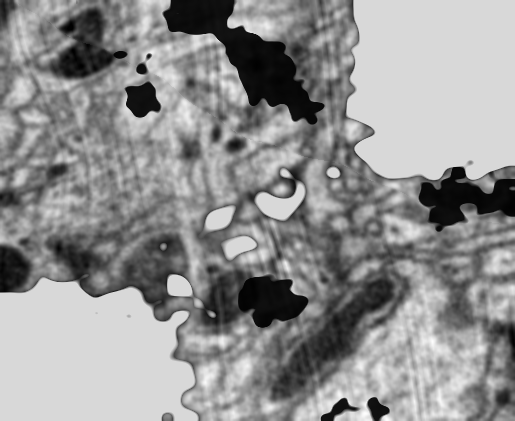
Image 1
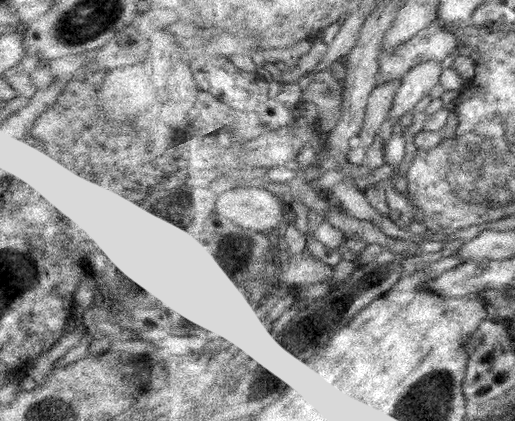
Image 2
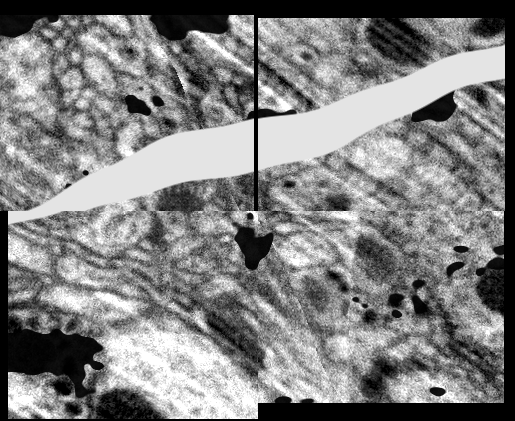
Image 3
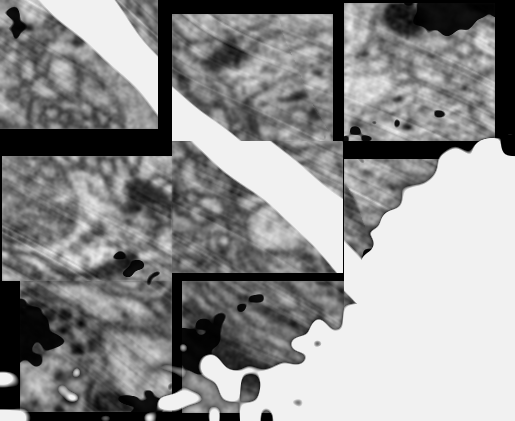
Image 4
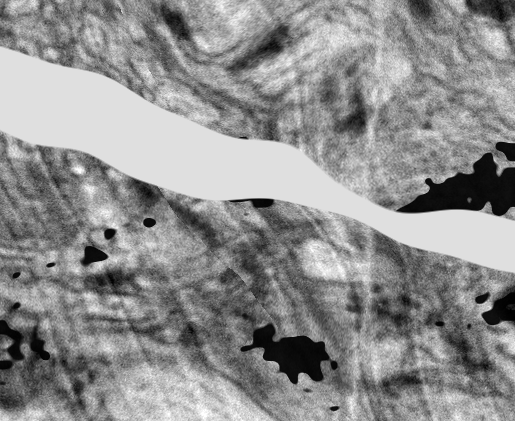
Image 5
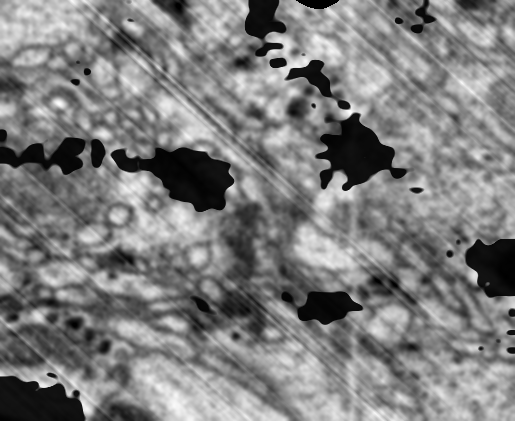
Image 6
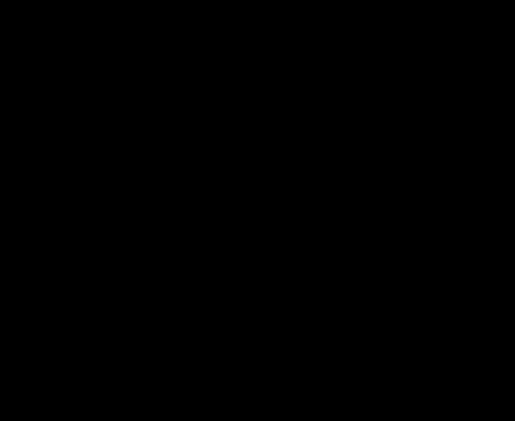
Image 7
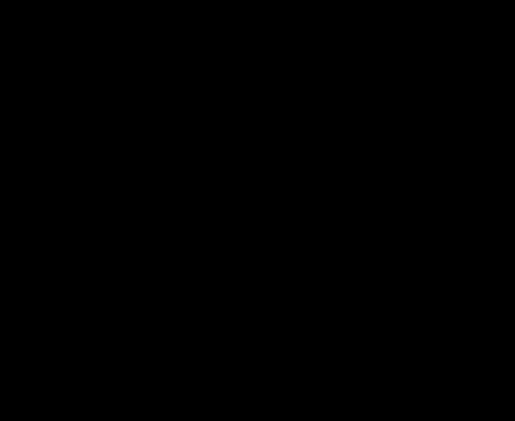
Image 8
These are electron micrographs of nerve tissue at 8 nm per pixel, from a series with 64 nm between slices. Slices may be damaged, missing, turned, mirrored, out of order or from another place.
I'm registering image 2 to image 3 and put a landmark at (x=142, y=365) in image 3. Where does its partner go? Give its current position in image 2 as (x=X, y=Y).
(x=412, y=349)

